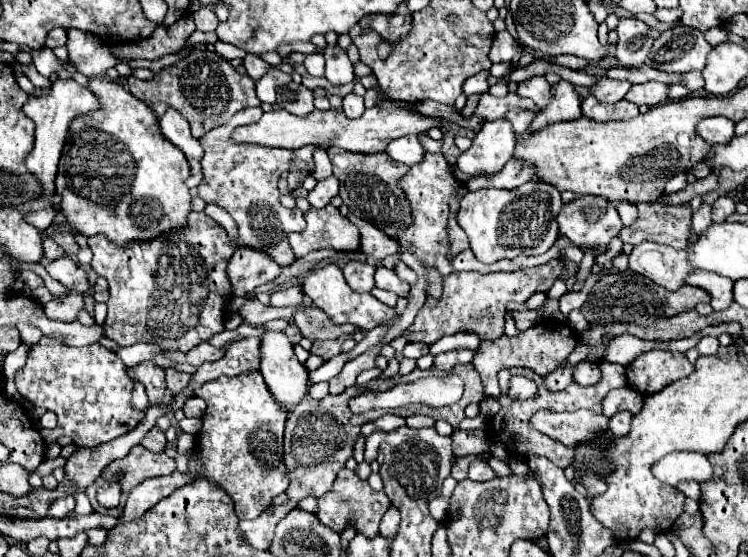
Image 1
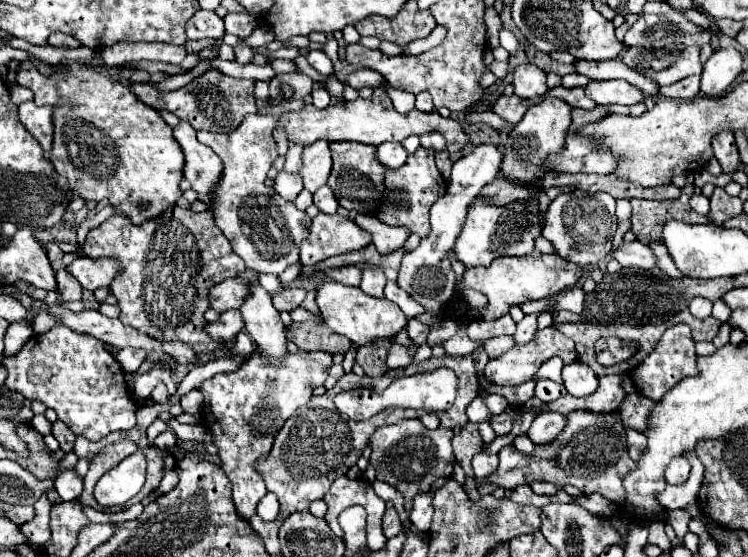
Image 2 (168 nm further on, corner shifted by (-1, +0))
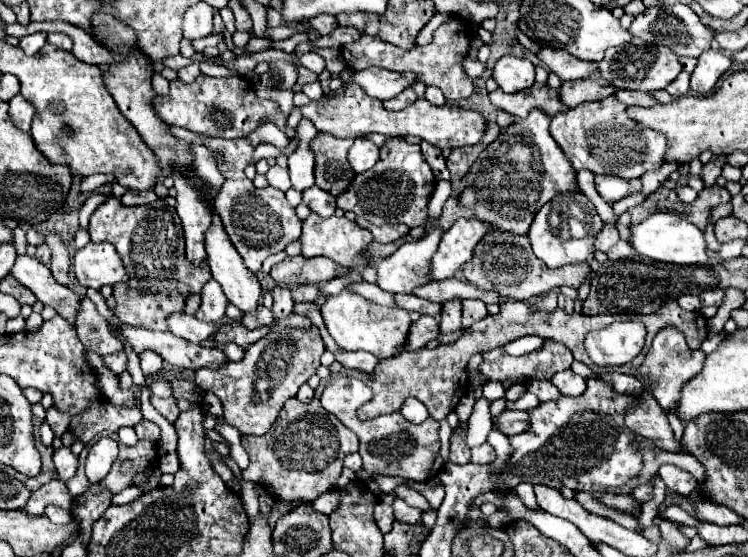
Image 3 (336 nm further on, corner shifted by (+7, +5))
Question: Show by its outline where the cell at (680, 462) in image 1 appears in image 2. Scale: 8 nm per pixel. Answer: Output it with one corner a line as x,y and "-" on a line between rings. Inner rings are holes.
678,455
678,457
674,457
670,463
668,463
668,467
666,467
666,471
664,471
664,477
666,477
666,481
668,483
682,483
682,481
686,481
688,479
688,473
690,473
690,461
684,457
684,455

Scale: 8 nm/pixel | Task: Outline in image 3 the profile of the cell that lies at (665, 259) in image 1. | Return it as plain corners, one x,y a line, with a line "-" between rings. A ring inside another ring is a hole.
602,226
602,230
594,238
594,248
608,252
608,248
612,248
618,240
620,240
620,236
618,236
618,230
614,226

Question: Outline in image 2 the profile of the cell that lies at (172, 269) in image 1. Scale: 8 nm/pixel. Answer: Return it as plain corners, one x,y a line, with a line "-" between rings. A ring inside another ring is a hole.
174,205
162,217
146,221
146,225
132,225
126,217
112,215
88,231
82,251
90,259
112,257
122,265
122,273
110,285
110,291
118,299
118,319
122,323
160,343
180,341
198,355
224,349
224,341
216,341
206,333
204,311
210,307
208,287
242,273
246,265
232,251
228,237
216,227
210,211
194,213

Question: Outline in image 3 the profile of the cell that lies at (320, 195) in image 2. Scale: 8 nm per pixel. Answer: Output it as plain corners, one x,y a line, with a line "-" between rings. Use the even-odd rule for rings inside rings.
312,186
312,188
304,190
302,192
302,202
322,218
332,216
334,208
336,208
336,198
330,192
324,192
318,186

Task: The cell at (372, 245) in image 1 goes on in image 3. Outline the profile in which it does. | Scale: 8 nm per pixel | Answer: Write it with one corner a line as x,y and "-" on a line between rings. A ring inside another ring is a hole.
356,218
356,222
358,222
362,228
370,230
376,242
394,242
394,240
398,240
398,238
402,238
402,236
406,236
406,234
410,232
410,228
408,228
406,224
374,226
374,224
370,224
368,220
362,220
362,218

